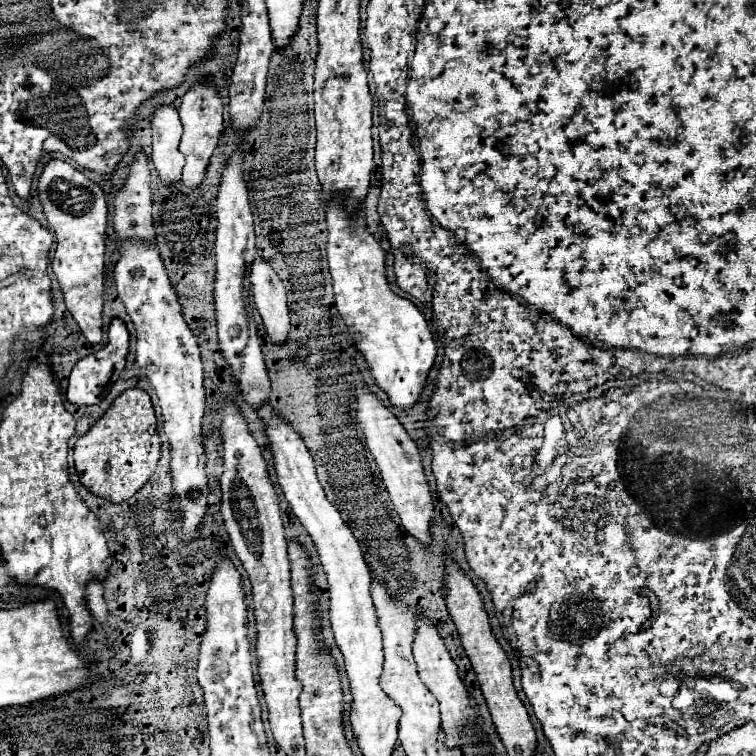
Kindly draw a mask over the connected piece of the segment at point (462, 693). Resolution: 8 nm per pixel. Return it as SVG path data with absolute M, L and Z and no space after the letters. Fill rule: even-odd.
M423 611L415 613L415 625L417 625L417 631L415 631L415 641L413 641L413 655L415 655L415 661L417 661L419 677L425 683L425 687L437 697L437 701L441 705L441 727L447 733L445 745L447 747L457 747L457 745L461 745L459 743L459 737L463 733L461 729L465 725L473 725L473 721L477 717L477 711L469 705L467 689L465 689L465 685L459 677L457 665L455 665L451 653L447 651L445 639L441 637L437 625L429 617L425 617Z

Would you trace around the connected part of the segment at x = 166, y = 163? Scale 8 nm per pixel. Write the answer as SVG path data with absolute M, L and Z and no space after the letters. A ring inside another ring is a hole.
M159 105L151 115L151 131L153 131L151 159L155 163L159 177L165 183L179 181L185 157L177 149L181 139L181 121L177 109L173 105Z

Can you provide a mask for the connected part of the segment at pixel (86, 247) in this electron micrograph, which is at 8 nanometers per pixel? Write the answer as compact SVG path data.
M51 159L45 163L39 183L37 183L39 201L43 205L45 217L49 221L51 231L57 237L57 249L53 257L53 273L61 285L63 301L77 321L81 333L87 337L89 343L99 343L103 339L101 333L101 309L103 309L103 269L105 269L105 229L107 229L107 203L101 187L93 181L89 181L79 169L75 169L71 163L65 163L61 159Z

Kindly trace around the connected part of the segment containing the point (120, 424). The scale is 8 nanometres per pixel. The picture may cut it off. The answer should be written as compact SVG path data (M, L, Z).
M137 387L123 391L111 403L105 415L83 437L79 437L73 447L75 469L81 483L91 493L113 503L121 503L133 497L155 473L159 461L161 439L155 423L157 421L149 395Z

